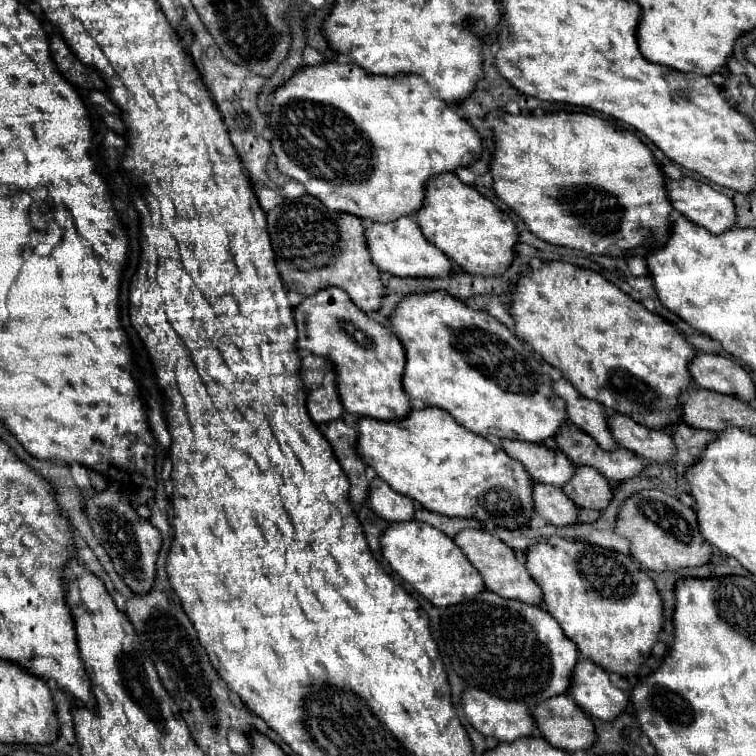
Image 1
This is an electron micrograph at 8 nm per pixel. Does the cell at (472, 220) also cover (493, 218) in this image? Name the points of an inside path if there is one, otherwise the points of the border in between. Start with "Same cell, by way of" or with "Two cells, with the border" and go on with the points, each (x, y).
Same cell, by way of (482, 228)

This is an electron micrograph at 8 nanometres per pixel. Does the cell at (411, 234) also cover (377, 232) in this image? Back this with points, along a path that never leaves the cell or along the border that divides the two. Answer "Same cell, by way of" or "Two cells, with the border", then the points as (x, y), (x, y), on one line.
Same cell, by way of (412, 240), (389, 238)

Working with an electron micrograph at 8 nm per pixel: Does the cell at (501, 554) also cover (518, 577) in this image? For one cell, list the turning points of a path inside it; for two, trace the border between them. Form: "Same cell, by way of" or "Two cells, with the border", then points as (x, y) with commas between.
Same cell, by way of (508, 566)

